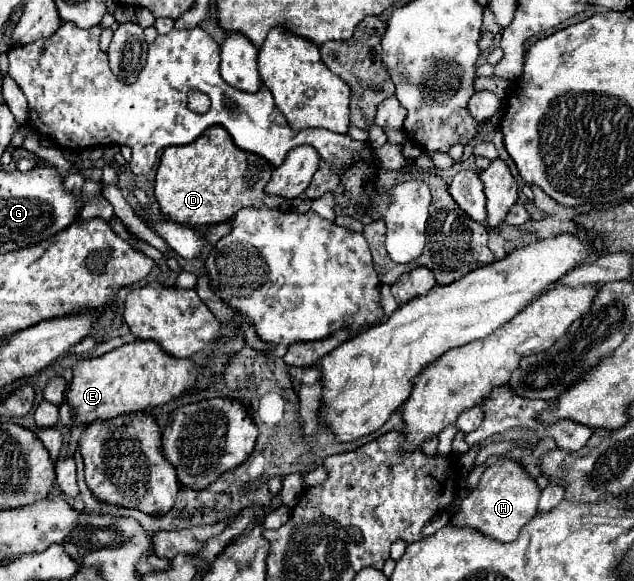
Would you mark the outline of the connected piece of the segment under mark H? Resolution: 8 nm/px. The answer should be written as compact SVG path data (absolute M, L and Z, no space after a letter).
M502 458L490 468L486 468L480 478L480 484L472 490L472 494L462 500L458 512L454 514L454 524L466 524L490 538L512 542L516 540L520 530L538 514L540 496L542 490L538 482L528 474L528 470L514 458Z

